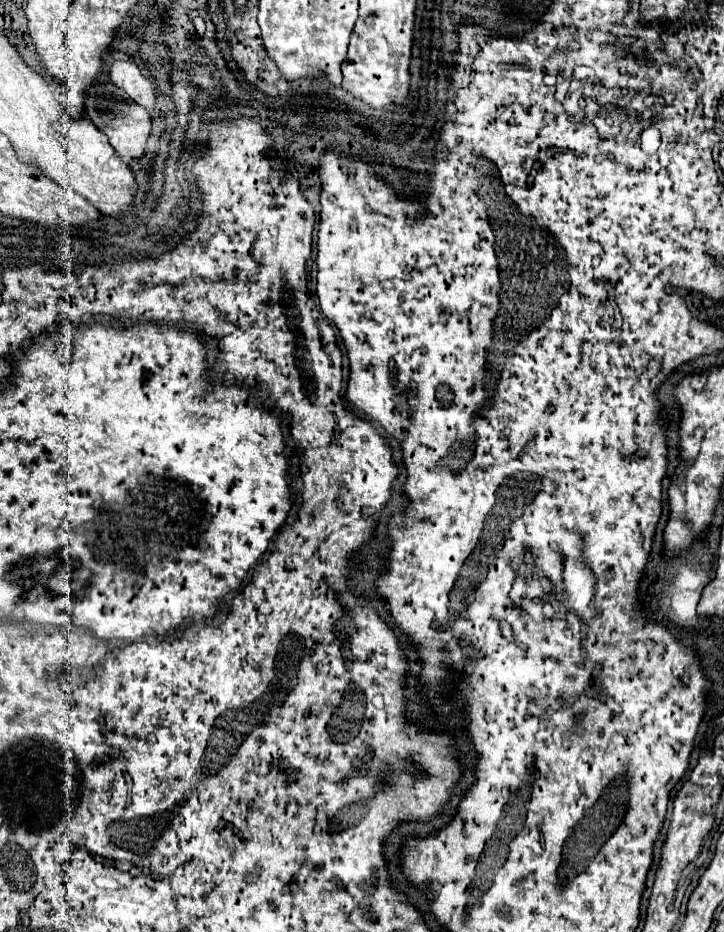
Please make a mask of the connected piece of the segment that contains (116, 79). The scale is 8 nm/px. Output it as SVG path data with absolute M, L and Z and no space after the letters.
M113 61L111 71L109 71L109 79L111 83L115 83L117 87L125 89L125 93L135 99L135 103L139 103L141 107L153 111L157 101L155 101L155 83L153 79L145 77L143 71L131 63L131 61Z

